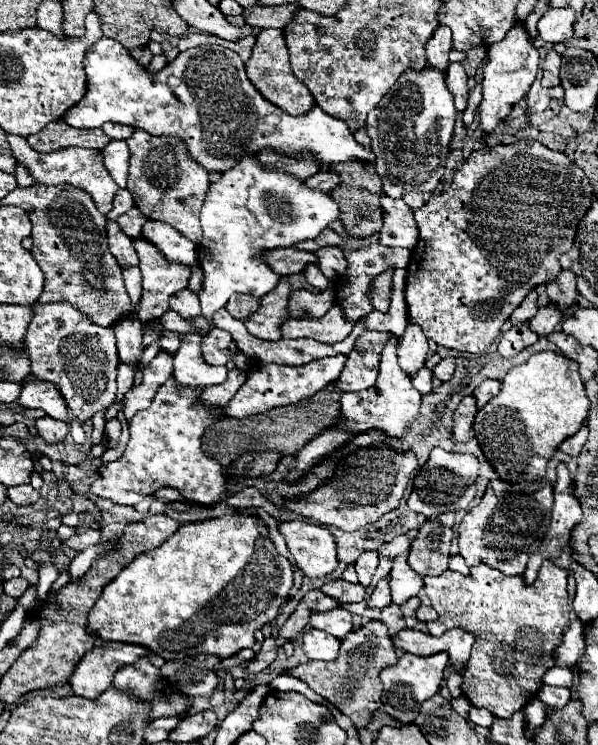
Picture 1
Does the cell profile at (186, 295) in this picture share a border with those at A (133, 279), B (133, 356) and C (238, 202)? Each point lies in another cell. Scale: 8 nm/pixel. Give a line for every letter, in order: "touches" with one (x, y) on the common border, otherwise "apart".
A: apart
B: apart
C: touches (200, 310)

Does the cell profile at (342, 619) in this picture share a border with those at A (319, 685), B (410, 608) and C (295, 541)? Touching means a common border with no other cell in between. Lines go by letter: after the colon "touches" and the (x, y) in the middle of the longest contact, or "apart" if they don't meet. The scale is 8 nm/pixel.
A: touches (347, 634)
B: apart
C: apart

